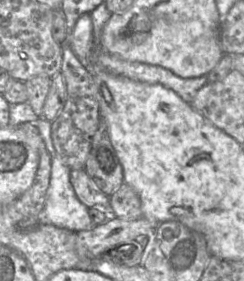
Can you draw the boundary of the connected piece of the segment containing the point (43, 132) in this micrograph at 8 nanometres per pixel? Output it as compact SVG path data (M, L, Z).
M40 117L34 122L34 125L37 127L51 158L50 182L46 192L44 207L39 214L38 223L53 225L73 232L91 230L96 225L89 216L88 208L79 201L75 194L70 182L69 167L58 156L53 146L51 138L51 122Z

